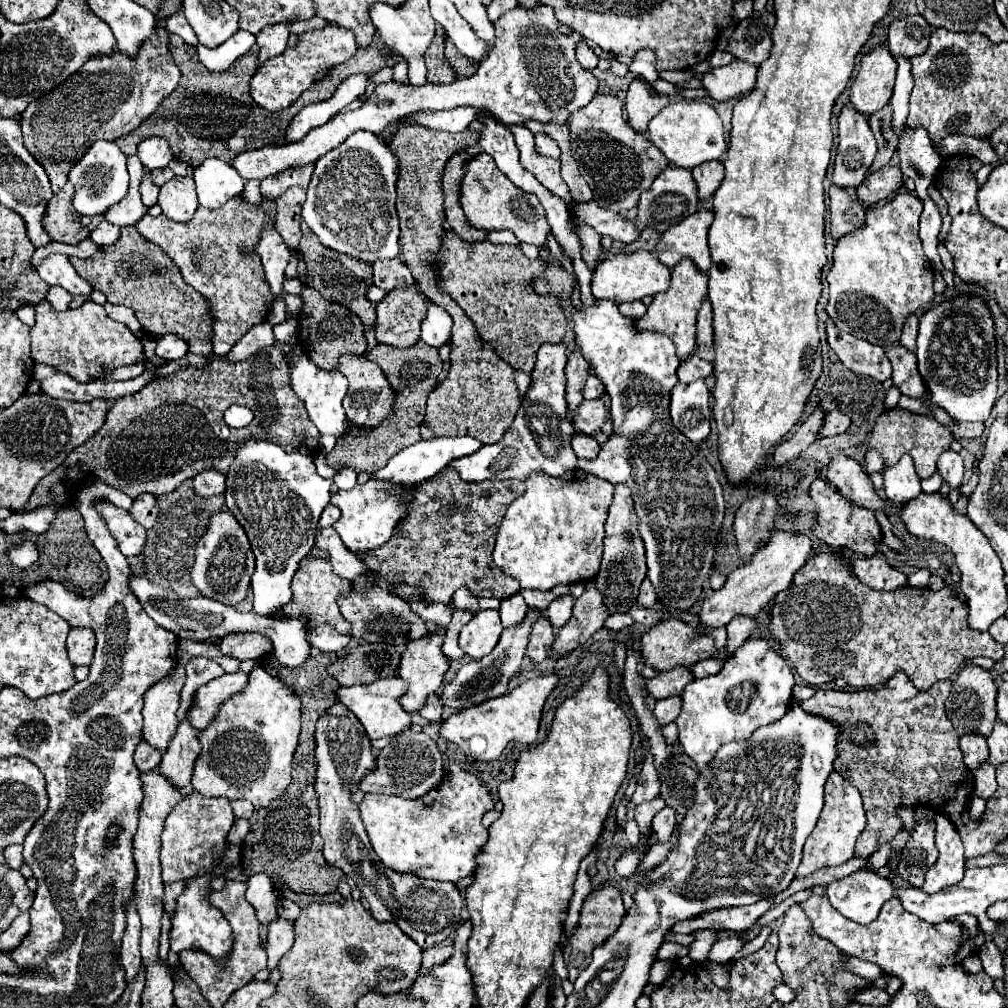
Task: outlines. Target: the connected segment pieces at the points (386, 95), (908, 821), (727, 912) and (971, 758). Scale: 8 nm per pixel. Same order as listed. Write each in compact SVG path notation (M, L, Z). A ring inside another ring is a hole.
M540 5L532 11L512 9L504 13L496 23L496 41L494 51L480 61L478 71L468 79L456 79L448 85L426 83L422 87L402 85L396 81L380 83L368 95L364 105L354 111L340 111L326 125L312 129L302 141L280 145L280 147L262 147L256 151L246 151L236 155L230 165L244 179L266 179L270 175L278 175L290 167L302 167L306 163L318 161L330 149L338 147L350 133L358 129L366 129L372 133L380 133L388 123L396 123L402 117L408 117L416 111L430 109L454 109L460 105L486 107L498 119L512 125L524 125L526 121L540 123L564 123L568 125L568 115L572 111L588 105L592 97L598 93L598 79L586 71L574 55L574 47L580 41L578 33L560 31L560 21L556 19L552 7Z
M900 805L897 810L897 815L902 821L902 830L910 830L914 826L914 816L916 812L916 807L906 807Z
M768 899L746 906L726 907L718 911L706 911L704 915L698 915L696 919L686 919L680 923L674 923L674 933L692 933L696 929L720 929L720 931L743 931L751 928L757 920L770 909Z
M964 735L964 737L960 737L960 749L964 753L964 765L970 771L976 771L988 759L986 737L982 737L982 735Z

